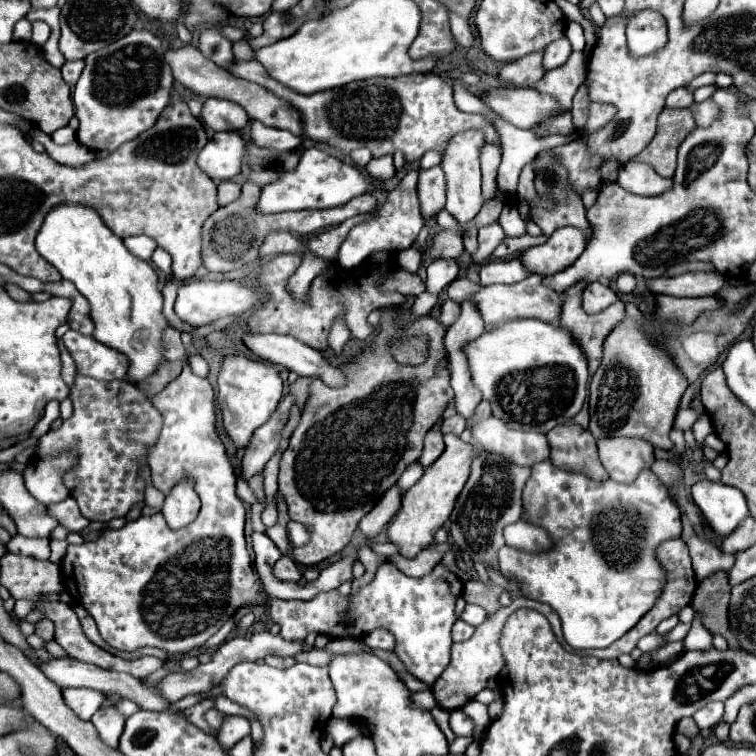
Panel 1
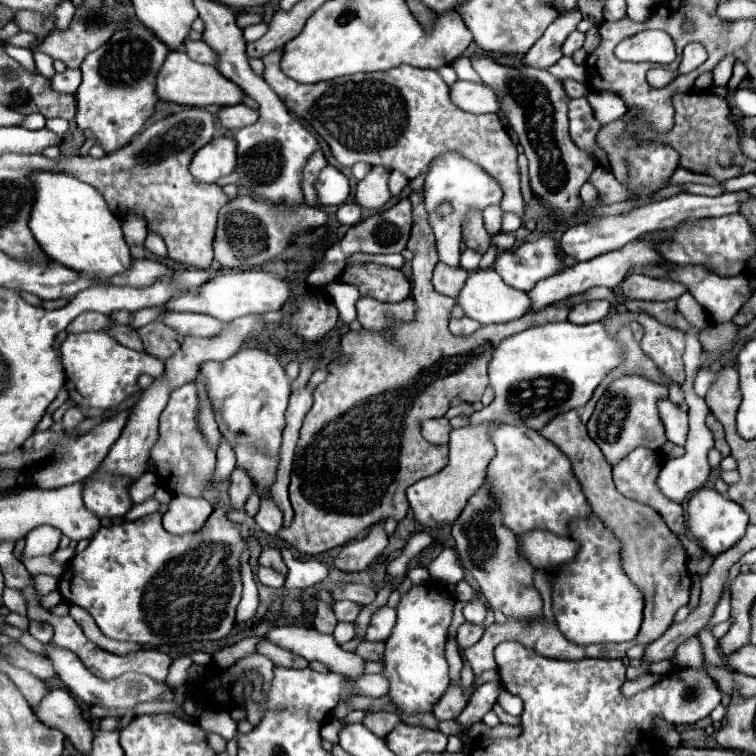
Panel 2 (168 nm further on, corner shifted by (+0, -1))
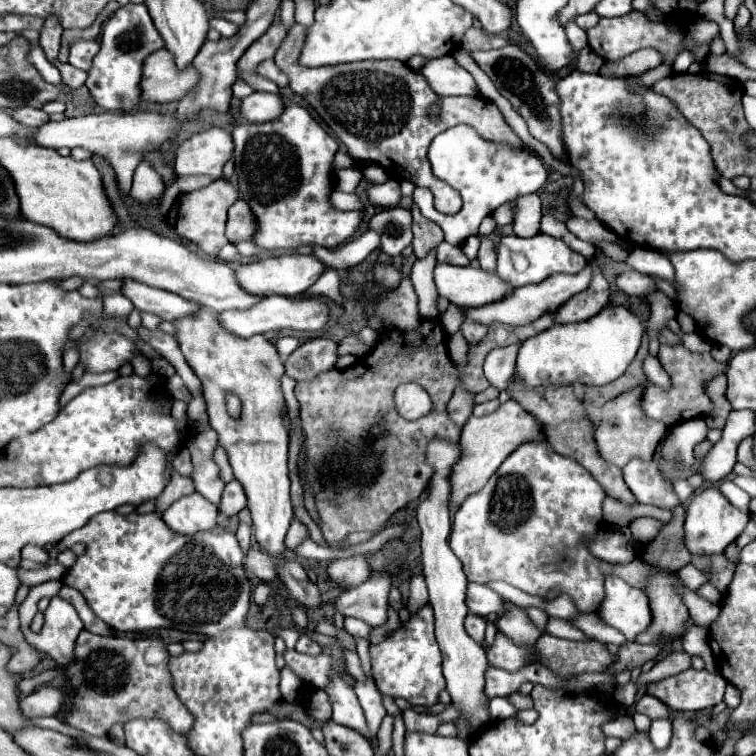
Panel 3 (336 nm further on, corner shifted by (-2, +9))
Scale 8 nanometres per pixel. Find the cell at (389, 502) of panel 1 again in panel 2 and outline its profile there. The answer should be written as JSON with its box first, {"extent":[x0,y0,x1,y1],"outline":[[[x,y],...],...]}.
{"extent":[333,521,387,573],"outline":[[[383,521],[373,525],[369,535],[359,541],[351,541],[343,545],[341,553],[335,557],[333,565],[335,569],[341,569],[345,573],[357,573],[357,571],[367,571],[371,563],[383,553],[387,547],[387,535],[383,531]]]}

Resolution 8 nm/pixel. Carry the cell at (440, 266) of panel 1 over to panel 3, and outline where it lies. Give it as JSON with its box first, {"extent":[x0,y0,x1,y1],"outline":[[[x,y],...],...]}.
{"extent":[413,125,547,245],"outline":[[[455,125],[453,129],[439,133],[431,141],[429,161],[431,161],[433,175],[449,183],[453,189],[461,193],[463,207],[455,215],[439,213],[433,207],[433,193],[425,187],[415,187],[413,201],[419,205],[421,213],[427,219],[435,221],[443,229],[445,241],[451,245],[463,245],[467,237],[477,235],[481,219],[485,215],[491,215],[499,205],[503,205],[505,201],[517,199],[521,195],[537,193],[547,181],[547,169],[537,155],[533,155],[527,149],[515,151],[509,145],[497,145],[497,143],[485,141],[469,125]]]}

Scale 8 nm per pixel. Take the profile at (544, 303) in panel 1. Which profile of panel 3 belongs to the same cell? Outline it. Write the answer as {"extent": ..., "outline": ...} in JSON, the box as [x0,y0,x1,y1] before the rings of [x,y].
{"extent":[435,265,513,307],"outline":[[[437,265],[435,285],[439,295],[447,297],[449,303],[457,307],[489,305],[513,291],[511,285],[507,285],[507,281],[503,281],[497,273],[487,273],[481,267],[455,265]]]}

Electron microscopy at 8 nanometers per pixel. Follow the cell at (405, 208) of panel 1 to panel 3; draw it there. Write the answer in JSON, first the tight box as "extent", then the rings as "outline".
{"extent":[367,207,411,257],"outline":[[[391,207],[383,209],[381,213],[375,213],[367,227],[371,231],[377,231],[381,235],[381,251],[389,257],[401,255],[405,247],[411,245],[411,211],[403,207]]]}

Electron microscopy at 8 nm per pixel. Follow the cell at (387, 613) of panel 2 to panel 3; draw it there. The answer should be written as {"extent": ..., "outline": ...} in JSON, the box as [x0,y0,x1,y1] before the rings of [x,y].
{"extent":[335,573,391,627],"outline":[[[371,573],[363,585],[345,591],[335,601],[335,609],[339,609],[345,617],[365,621],[369,627],[379,627],[387,621],[389,587],[391,583],[387,573]]]}

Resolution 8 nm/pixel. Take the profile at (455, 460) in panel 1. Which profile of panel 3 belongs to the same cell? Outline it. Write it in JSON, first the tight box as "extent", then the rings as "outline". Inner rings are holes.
{"extent":[449,399,541,505],"outline":[[[515,399],[501,403],[496,411],[485,417],[471,416],[461,431],[461,445],[469,447],[461,447],[463,455],[459,463],[451,467],[449,473],[449,503],[461,505],[467,499],[467,495],[479,491],[487,483],[487,479],[497,471],[503,459],[519,445],[531,439],[541,439],[541,427],[527,411],[523,411],[523,407]],[[481,429],[487,429],[489,433],[483,435],[485,431]]]}

